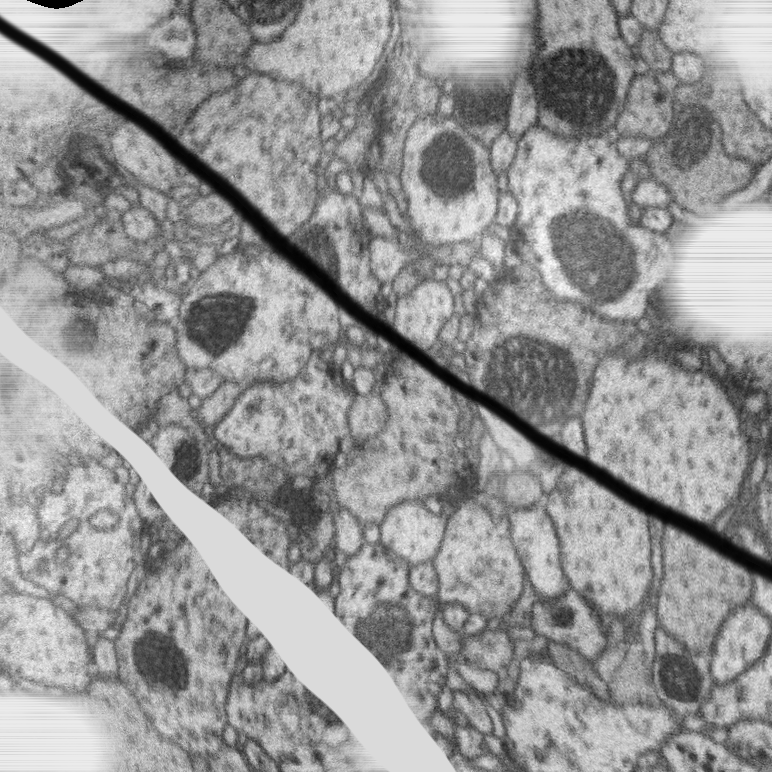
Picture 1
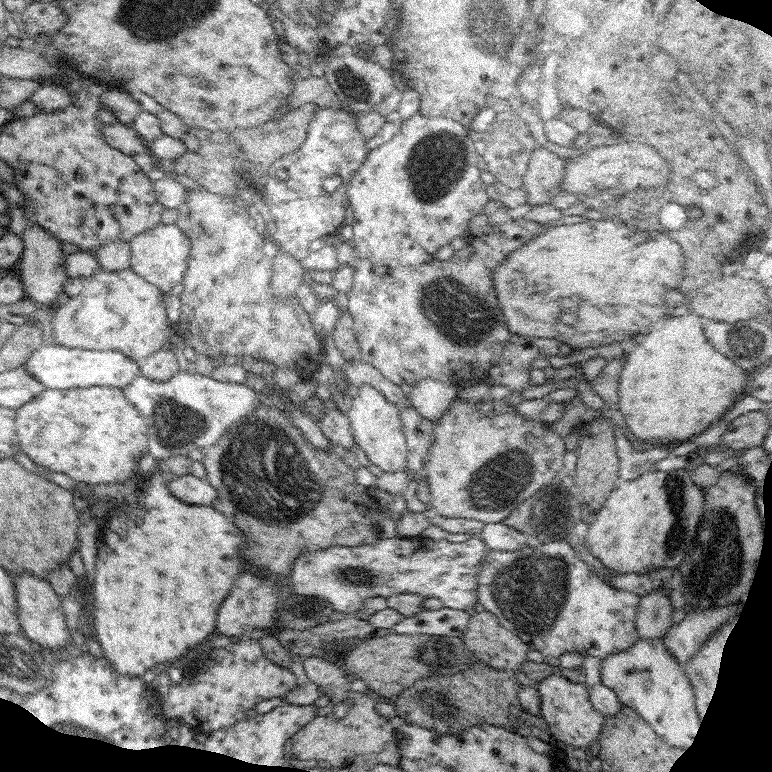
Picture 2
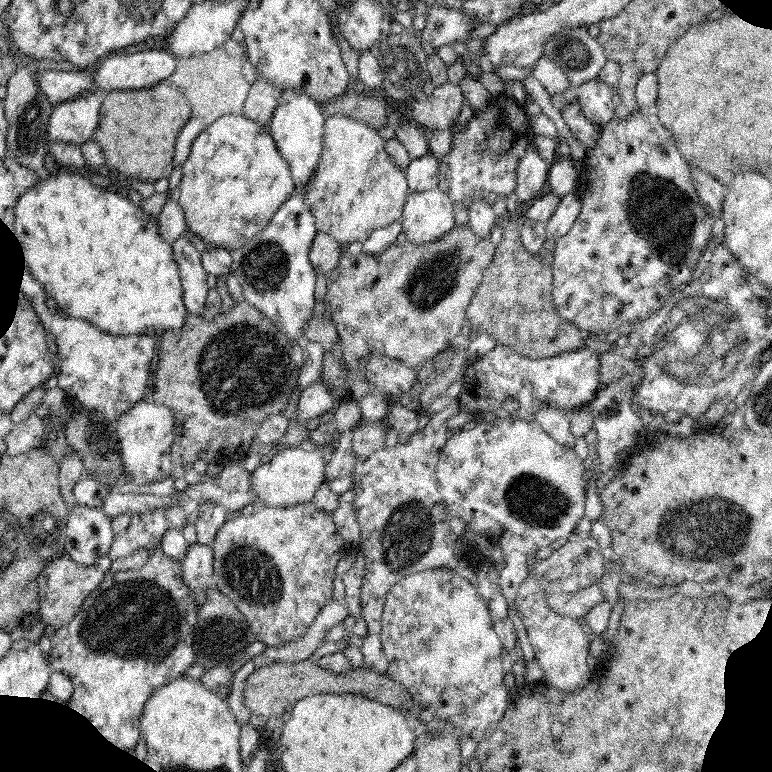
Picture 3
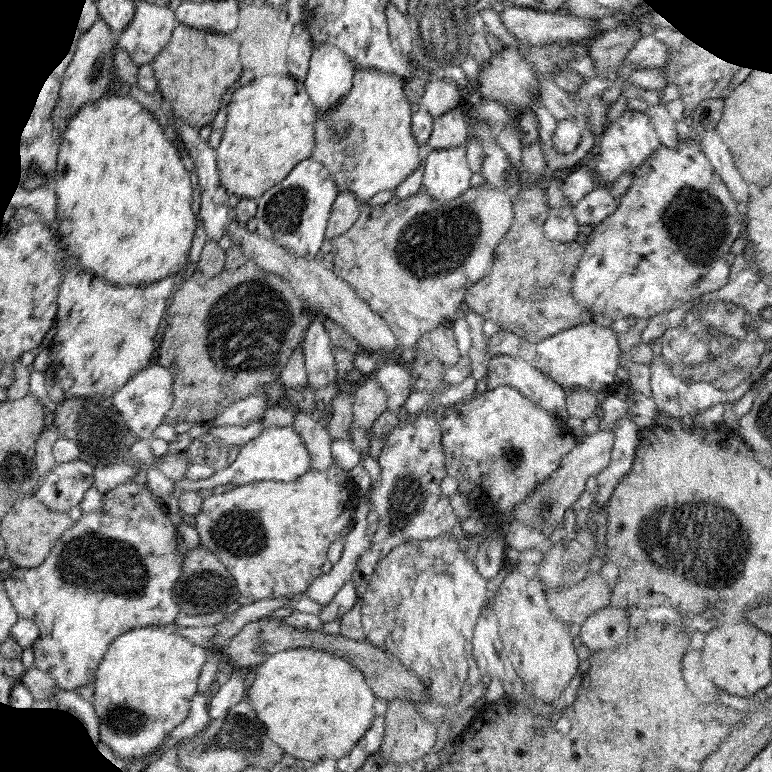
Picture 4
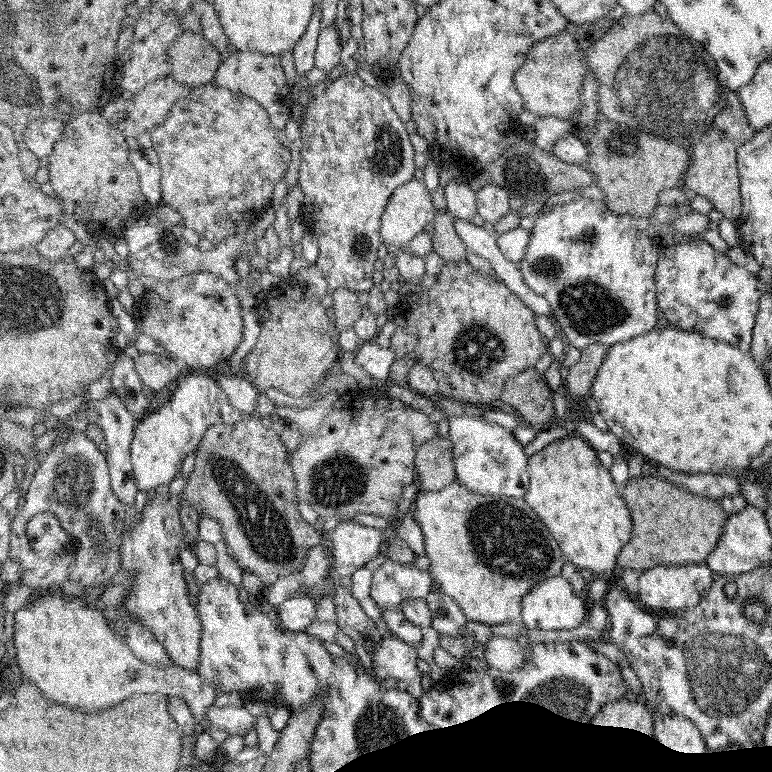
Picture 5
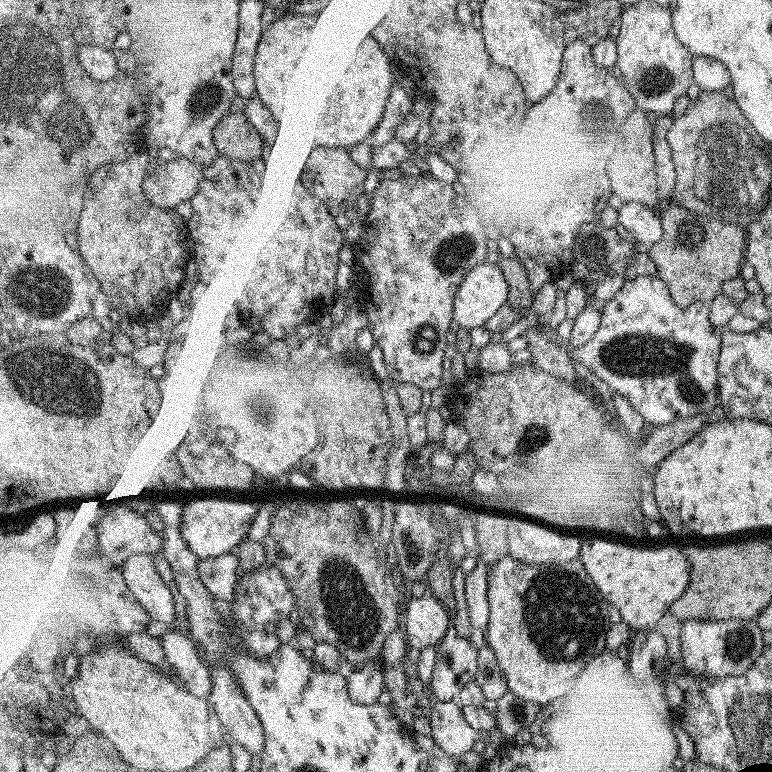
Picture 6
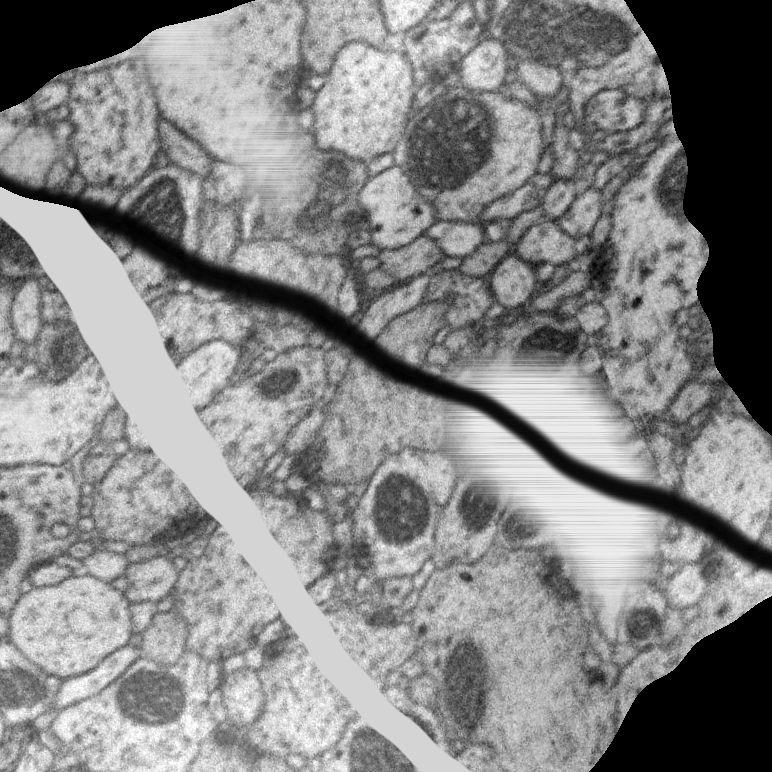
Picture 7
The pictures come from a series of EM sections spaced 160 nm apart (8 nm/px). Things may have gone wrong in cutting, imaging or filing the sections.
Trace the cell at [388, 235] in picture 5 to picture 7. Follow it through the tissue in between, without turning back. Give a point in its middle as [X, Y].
[196, 378]

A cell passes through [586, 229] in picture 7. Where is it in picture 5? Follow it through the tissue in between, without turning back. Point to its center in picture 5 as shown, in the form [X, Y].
[395, 658]

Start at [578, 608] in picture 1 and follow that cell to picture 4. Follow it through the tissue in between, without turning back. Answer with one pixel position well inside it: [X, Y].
[298, 49]

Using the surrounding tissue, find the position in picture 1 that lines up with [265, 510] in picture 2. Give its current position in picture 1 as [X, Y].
[555, 378]

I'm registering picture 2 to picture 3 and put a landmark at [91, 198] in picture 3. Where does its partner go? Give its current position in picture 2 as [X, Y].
[99, 597]

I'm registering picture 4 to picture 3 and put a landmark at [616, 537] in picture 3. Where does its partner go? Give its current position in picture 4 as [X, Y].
[610, 539]

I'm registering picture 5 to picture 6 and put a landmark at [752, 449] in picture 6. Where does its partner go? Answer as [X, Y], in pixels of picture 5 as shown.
[688, 360]

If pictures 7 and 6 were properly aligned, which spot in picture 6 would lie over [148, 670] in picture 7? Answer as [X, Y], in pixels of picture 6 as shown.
[224, 121]

